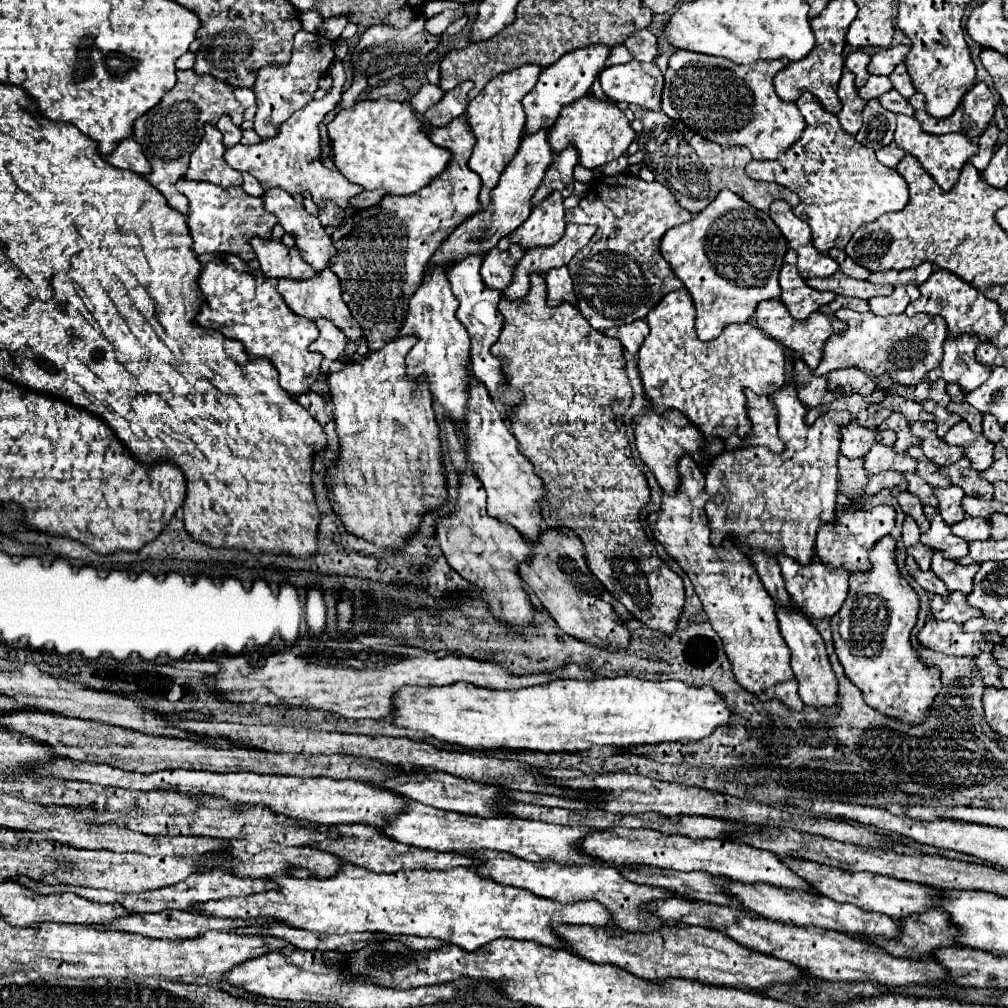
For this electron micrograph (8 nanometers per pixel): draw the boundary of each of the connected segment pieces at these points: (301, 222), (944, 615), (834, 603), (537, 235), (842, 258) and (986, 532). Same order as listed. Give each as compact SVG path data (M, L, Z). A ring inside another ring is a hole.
M272 188L272 190L266 190L266 194L262 196L264 198L264 208L272 214L276 214L278 222L282 224L282 228L286 230L286 234L292 234L296 238L296 248L300 250L302 258L314 268L314 272L322 272L326 268L330 268L330 262L332 262L332 254L336 254L336 246L332 246L332 240L328 236L328 232L320 226L318 218L308 214L304 210L304 206L300 202L296 202L286 190L282 188Z
M952 592L946 602L940 596L932 596L930 614L936 620L952 620L952 622L958 622L958 624L962 624L962 622L966 622L970 618L982 616L980 610L970 608L966 604L966 594L962 594L962 592Z
M778 556L778 564L782 568L782 578L786 582L786 590L794 602L794 606L810 620L822 620L822 618L832 618L844 604L848 596L848 572L838 568L838 570L828 570L822 562L814 560L806 566L798 564L792 558Z
M552 192L540 206L532 210L528 220L510 236L498 242L498 250L508 250L510 244L520 244L526 250L538 246L552 246L564 236L564 206L562 196Z
M842 250L836 254L836 262L838 262L838 266L840 266L840 270L844 272L844 274L848 274L848 276L852 276L852 278L860 278L860 280L868 280L868 276L870 276L870 272L866 270L866 268L862 268L862 266L858 266L854 260L850 260Z
M966 516L964 520L952 524L952 534L964 538L966 542L972 542L972 540L988 540L990 538L990 522L986 518Z

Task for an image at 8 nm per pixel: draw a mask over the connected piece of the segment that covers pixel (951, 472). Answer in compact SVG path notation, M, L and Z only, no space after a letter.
M960 458L958 462L950 466L942 466L940 474L948 476L954 486L960 486L966 496L980 496L980 498L992 498L992 484L980 478L980 472L970 468L968 458Z

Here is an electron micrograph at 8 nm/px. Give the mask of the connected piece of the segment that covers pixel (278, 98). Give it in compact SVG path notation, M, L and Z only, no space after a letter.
M300 30L294 36L290 64L266 66L258 72L258 78L254 84L254 92L258 98L258 112L254 116L254 130L258 132L260 138L276 136L276 130L280 128L280 124L286 122L292 116L292 112L306 106L314 98L314 92L318 90L318 80L326 74L328 66L332 64L334 44L336 42L332 42L320 34Z

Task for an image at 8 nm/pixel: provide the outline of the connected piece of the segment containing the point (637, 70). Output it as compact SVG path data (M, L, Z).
M628 62L604 68L600 74L602 90L612 102L638 104L642 108L660 112L660 94L664 86L664 76L660 68L650 62Z

